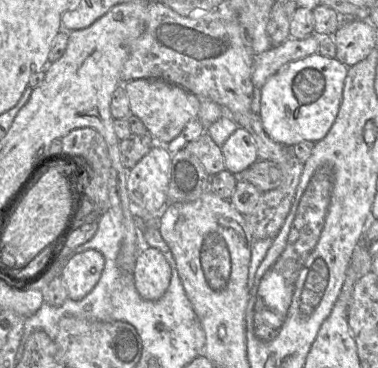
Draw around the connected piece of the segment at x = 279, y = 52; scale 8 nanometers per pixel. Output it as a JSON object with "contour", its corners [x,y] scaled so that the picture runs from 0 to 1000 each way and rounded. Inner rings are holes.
{"contour":[[[823,92],[804,106],[762,103],[749,120],[690,147],[669,149],[667,226],[693,242],[706,217],[762,171],[841,141],[844,98]]]}

